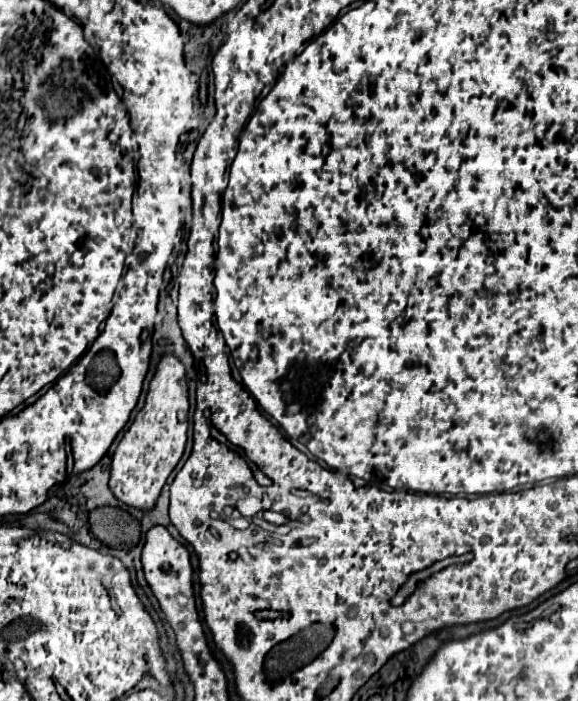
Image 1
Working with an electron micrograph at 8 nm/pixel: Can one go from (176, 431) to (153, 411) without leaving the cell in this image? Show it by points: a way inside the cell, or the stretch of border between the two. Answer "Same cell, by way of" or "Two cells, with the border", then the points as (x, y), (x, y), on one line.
Same cell, by way of (167, 436), (153, 420)

